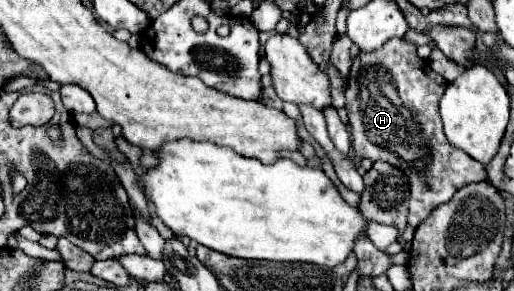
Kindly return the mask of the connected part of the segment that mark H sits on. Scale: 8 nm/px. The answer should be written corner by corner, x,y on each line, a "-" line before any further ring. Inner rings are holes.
390,39
374,51
358,51
348,77
346,111
354,153
370,161
392,163
406,173
412,193
408,213
412,227
418,227
440,203
450,201
460,187
488,179
484,165
452,149
444,137
438,103
446,85
444,77
420,59
416,45
406,39

